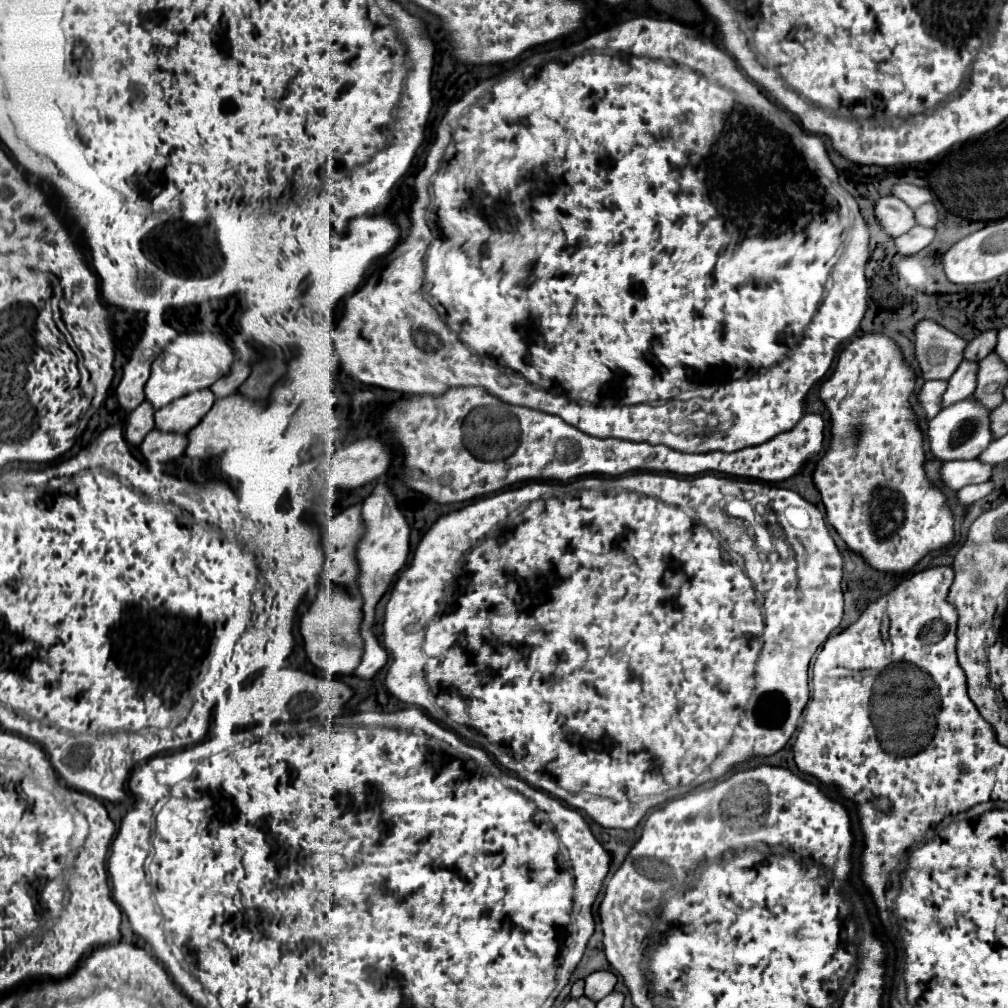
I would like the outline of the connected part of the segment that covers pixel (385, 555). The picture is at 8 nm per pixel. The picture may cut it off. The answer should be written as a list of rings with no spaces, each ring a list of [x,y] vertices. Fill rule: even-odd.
[[[380,482],[372,496],[366,498],[366,502],[362,504],[362,524],[364,524],[364,534],[356,546],[356,560],[358,560],[358,590],[362,596],[362,624],[360,624],[360,638],[364,640],[364,656],[360,660],[360,664],[356,666],[354,674],[358,678],[372,678],[384,664],[388,658],[388,652],[384,646],[380,646],[380,642],[374,638],[372,634],[372,622],[374,622],[374,608],[378,604],[378,600],[384,596],[384,592],[388,590],[388,586],[392,584],[394,576],[406,566],[408,562],[408,554],[410,554],[410,526],[406,522],[406,518],[402,516],[402,512],[396,506],[396,498],[390,492],[390,488],[386,486],[386,482]]]

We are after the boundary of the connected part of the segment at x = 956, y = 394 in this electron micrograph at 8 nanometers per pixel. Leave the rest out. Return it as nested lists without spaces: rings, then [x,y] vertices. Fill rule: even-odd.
[[[964,360],[958,366],[958,370],[952,374],[952,378],[948,380],[948,388],[942,394],[940,406],[948,408],[948,406],[952,406],[956,402],[968,400],[972,396],[972,388],[976,388],[974,384],[976,384],[976,362]]]

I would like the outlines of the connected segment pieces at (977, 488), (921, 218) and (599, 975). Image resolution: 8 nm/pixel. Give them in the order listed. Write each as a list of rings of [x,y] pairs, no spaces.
[[[984,482],[984,484],[974,484],[974,486],[964,486],[958,494],[956,494],[956,500],[958,504],[962,506],[970,506],[974,502],[978,502],[980,498],[984,498],[986,494],[992,492],[992,484]]]
[[[926,202],[920,208],[916,208],[914,210],[914,218],[916,218],[916,224],[930,226],[930,228],[934,228],[938,224],[938,220],[940,220],[938,210],[936,210],[936,206],[932,202]]]
[[[592,972],[586,978],[584,996],[588,996],[594,1002],[600,1002],[614,990],[614,986],[616,986],[616,976],[612,972]]]

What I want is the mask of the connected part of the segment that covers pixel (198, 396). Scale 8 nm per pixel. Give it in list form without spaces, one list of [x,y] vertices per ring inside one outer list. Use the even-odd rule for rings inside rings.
[[[208,388],[188,394],[184,398],[176,398],[172,404],[166,404],[164,408],[154,412],[156,428],[162,432],[186,434],[204,418],[214,400],[216,398],[212,396],[212,392],[208,392]]]

